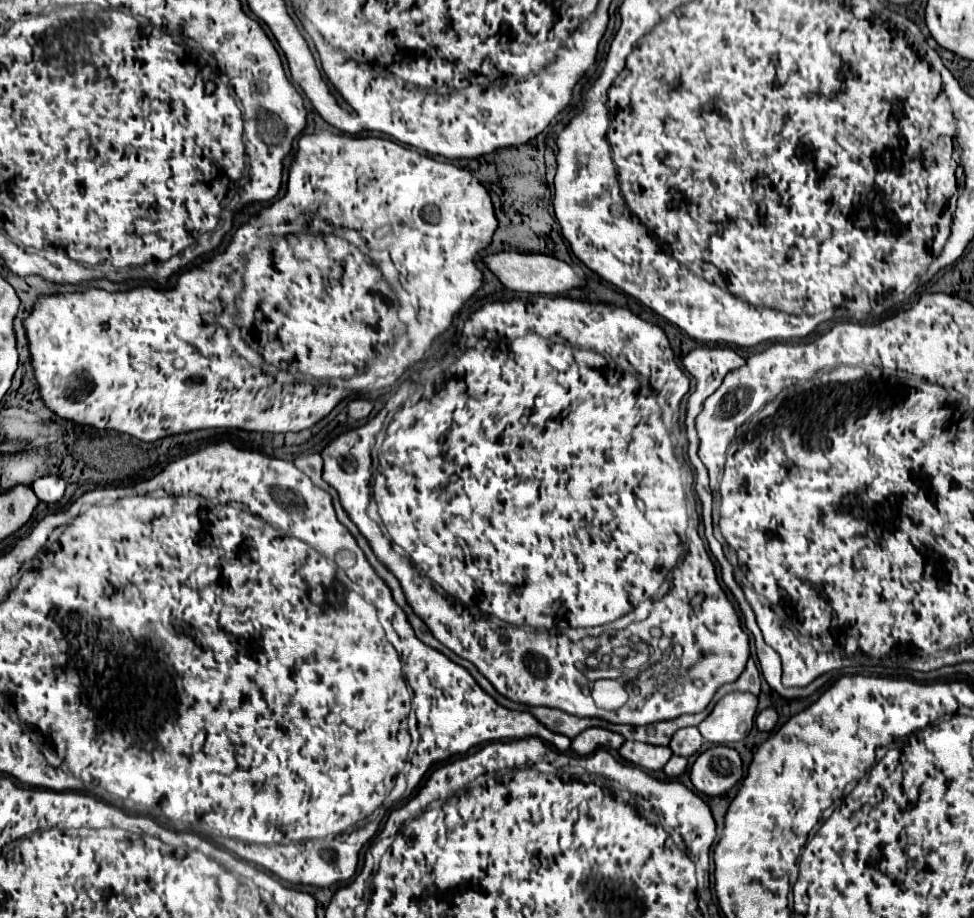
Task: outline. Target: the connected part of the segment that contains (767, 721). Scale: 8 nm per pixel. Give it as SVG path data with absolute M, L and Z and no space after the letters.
M766 708L766 710L762 710L762 712L756 716L756 726L758 726L758 730L762 730L762 732L770 732L770 730L776 726L776 722L778 722L778 714L776 714L774 708Z

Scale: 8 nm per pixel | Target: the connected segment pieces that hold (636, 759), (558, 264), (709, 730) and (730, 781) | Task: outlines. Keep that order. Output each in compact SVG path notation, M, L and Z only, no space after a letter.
M624 742L618 750L618 754L644 768L644 770L660 770L664 768L664 764L670 760L672 750L666 746L648 746L648 744L640 744L640 742Z
M498 252L484 256L482 262L496 278L514 292L528 292L528 294L562 294L570 288L584 286L584 276L578 276L572 266L566 262L548 256L548 254L522 254L522 252Z
M728 694L714 706L698 730L712 744L744 740L754 726L756 708L758 698L754 694Z
M712 746L696 758L690 770L690 780L698 792L720 796L728 792L742 774L742 760L734 748Z

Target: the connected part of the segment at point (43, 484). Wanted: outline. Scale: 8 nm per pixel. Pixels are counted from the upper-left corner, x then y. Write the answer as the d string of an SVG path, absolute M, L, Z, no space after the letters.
M42 476L38 478L34 484L32 484L32 490L36 492L36 496L42 500L42 502L58 502L62 496L64 496L64 480L60 476Z

